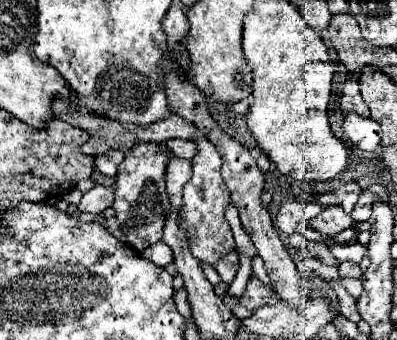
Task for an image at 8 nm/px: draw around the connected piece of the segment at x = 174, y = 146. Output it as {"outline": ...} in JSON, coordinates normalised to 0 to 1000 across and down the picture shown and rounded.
{"outline":[[[438,406],[438,412],[423,412],[423,418],[408,418],[418,447],[438,465],[484,465],[494,453],[494,424],[484,412],[453,412],[453,406]]]}

